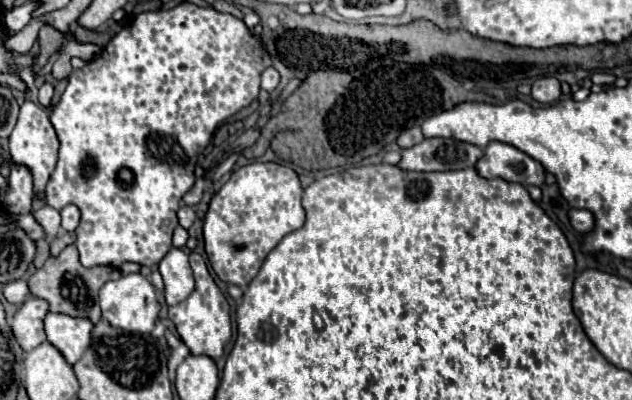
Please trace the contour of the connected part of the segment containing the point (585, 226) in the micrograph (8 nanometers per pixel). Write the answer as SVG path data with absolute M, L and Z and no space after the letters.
M570 209L570 223L578 233L590 233L594 229L594 217L590 217L588 209Z

